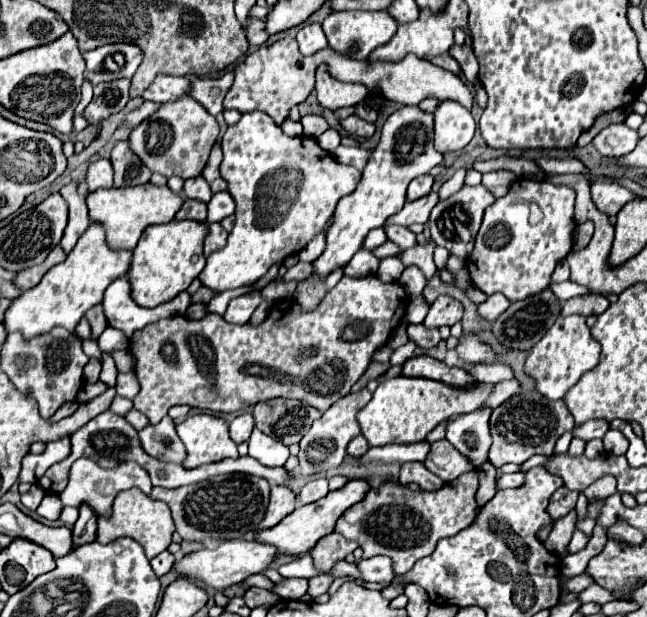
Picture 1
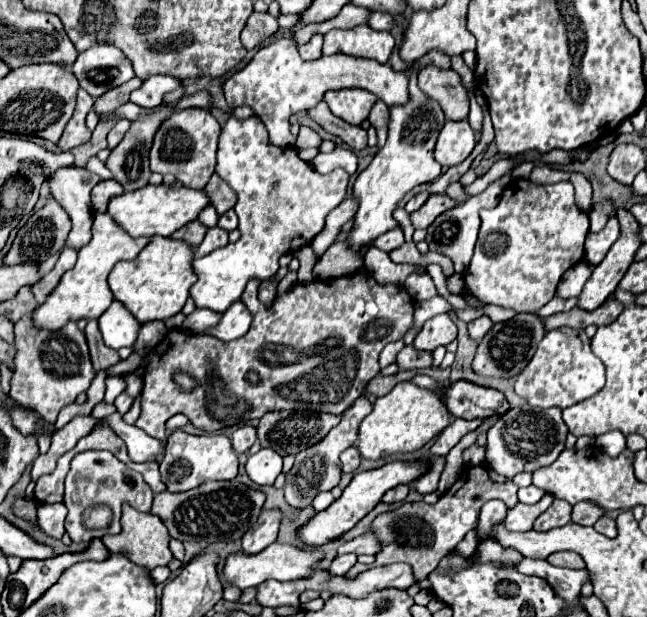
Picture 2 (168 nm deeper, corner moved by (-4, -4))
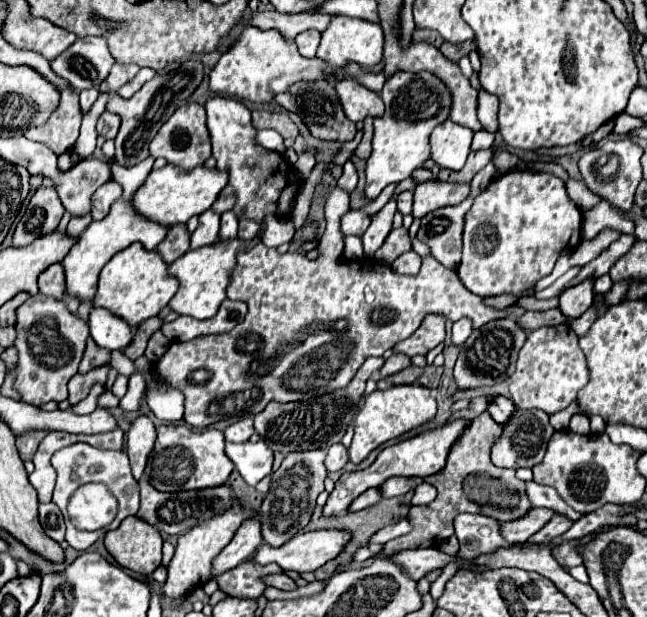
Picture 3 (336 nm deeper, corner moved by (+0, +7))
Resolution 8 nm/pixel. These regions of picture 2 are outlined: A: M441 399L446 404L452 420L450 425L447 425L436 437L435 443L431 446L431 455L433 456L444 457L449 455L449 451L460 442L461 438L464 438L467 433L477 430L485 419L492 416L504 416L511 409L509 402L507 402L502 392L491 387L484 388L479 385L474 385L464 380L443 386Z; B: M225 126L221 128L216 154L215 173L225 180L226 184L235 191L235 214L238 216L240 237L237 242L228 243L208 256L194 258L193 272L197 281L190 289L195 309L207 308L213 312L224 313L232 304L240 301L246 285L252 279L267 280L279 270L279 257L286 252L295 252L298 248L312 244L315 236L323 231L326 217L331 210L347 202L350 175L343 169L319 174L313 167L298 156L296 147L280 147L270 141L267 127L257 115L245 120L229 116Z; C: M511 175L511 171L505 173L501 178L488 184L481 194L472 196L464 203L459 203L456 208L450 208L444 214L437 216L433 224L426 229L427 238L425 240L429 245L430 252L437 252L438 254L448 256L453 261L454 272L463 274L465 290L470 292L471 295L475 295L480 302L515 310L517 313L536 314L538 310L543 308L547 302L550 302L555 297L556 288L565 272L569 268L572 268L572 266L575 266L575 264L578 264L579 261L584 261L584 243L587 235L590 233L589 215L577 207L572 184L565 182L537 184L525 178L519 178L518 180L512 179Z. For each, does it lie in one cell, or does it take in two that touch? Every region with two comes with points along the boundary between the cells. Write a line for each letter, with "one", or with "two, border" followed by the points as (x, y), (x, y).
A: two, border (452, 418), (480, 418), (483, 421)
B: one
C: two, border (512, 179), (497, 203), (478, 213), (477, 238), (463, 275)

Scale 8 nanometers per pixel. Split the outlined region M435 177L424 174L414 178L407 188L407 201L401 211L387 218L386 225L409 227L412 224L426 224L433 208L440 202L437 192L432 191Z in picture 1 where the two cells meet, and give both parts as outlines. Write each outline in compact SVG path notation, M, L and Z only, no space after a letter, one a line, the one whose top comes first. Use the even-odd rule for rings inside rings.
M429 173L418 176L418 178L414 178L407 188L407 201L417 200L417 198L429 195L429 192L432 192L431 187L434 184L434 179L435 177Z
M429 192L417 200L406 201L401 211L387 218L386 225L398 225L409 227L412 224L426 224L433 208L440 202L437 192Z

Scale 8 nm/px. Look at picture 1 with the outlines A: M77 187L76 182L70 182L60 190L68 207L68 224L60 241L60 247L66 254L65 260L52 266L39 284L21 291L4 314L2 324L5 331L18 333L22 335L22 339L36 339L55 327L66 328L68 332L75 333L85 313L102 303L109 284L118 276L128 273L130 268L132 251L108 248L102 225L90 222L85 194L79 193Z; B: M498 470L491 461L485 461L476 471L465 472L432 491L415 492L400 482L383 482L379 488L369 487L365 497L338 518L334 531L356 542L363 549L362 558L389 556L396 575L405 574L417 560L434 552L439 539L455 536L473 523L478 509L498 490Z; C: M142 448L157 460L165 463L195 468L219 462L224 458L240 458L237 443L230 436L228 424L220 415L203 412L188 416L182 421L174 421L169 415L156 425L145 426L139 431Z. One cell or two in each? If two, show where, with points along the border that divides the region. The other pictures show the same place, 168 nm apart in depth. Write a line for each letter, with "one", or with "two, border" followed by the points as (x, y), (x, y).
A: two, border (92, 223), (78, 238), (67, 255)
B: two, border (476, 470), (478, 486), (475, 492), (475, 502), (478, 508)
C: two, border (177, 422), (175, 424), (176, 433), (186, 449), (186, 457), (183, 464)

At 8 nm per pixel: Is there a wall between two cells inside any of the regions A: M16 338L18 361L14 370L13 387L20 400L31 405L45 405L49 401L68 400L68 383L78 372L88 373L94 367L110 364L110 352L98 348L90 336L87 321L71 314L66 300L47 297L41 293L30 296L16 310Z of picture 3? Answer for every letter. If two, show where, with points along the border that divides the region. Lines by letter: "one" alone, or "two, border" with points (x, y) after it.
A: two, border (89, 335), (78, 364), (78, 371)

